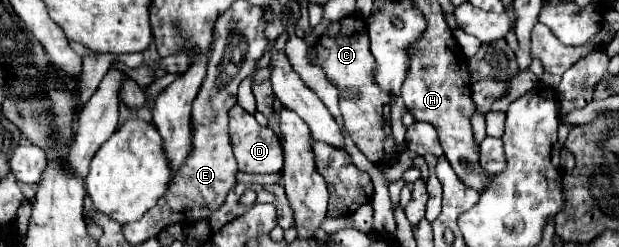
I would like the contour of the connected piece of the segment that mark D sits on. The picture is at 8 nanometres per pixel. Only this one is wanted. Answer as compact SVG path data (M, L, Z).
M240 105L230 109L230 143L244 173L280 173L284 165L282 145L270 127L262 127Z

